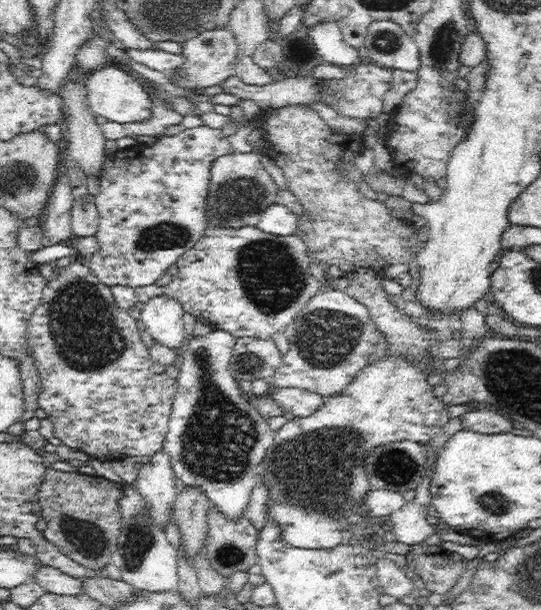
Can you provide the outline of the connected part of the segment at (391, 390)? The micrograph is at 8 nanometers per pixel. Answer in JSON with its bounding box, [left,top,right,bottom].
[256,351,449,550]

